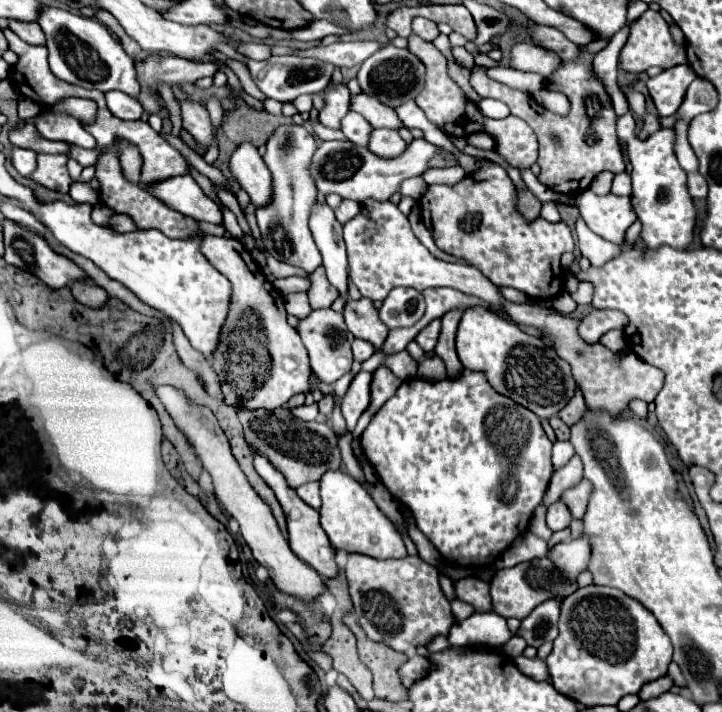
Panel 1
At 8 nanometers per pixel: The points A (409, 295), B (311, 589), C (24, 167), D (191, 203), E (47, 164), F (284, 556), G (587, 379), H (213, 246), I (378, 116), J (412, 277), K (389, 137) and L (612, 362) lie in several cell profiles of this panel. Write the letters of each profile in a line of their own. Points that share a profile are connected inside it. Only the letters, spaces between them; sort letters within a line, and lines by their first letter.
A
B F
C
D
E
G L
H
I
J
K

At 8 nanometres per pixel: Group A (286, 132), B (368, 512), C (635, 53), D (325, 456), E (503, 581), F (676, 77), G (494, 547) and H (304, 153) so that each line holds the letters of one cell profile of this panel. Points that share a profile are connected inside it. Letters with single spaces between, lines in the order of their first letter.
A H
B
C
D
E
F
G

